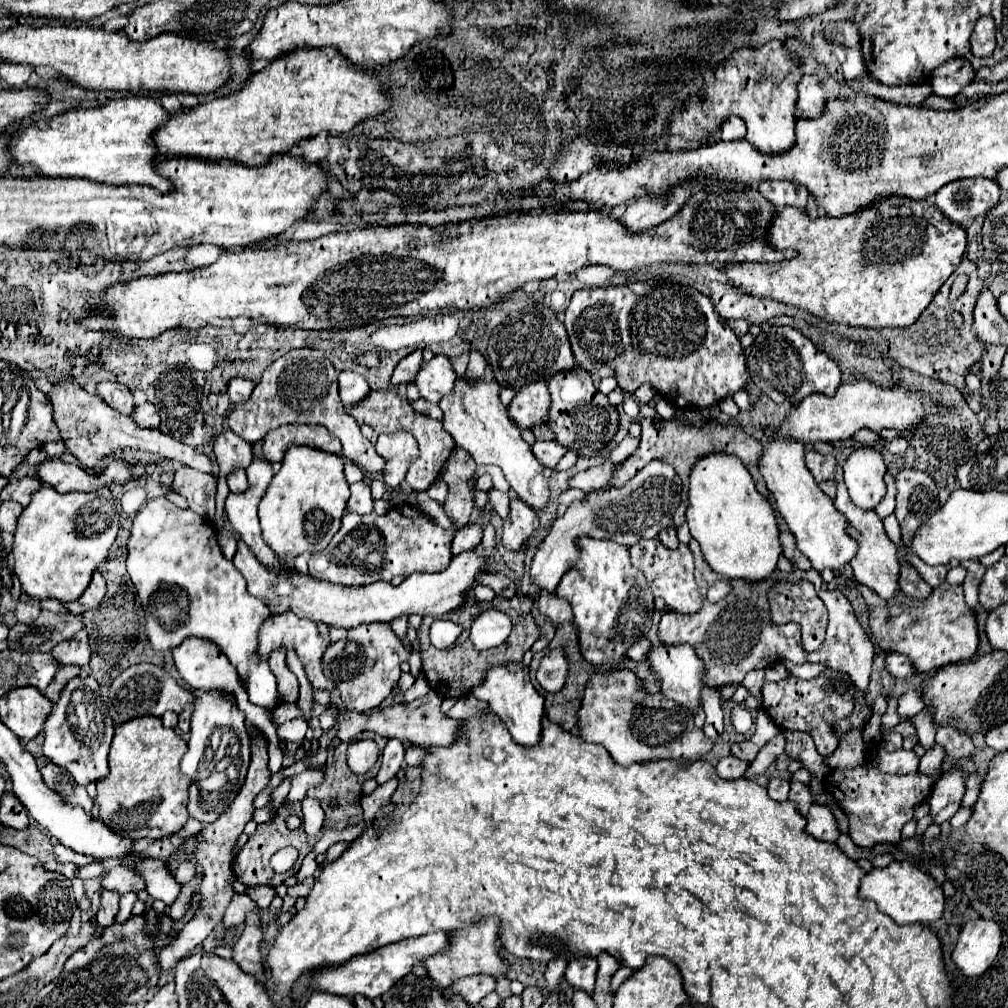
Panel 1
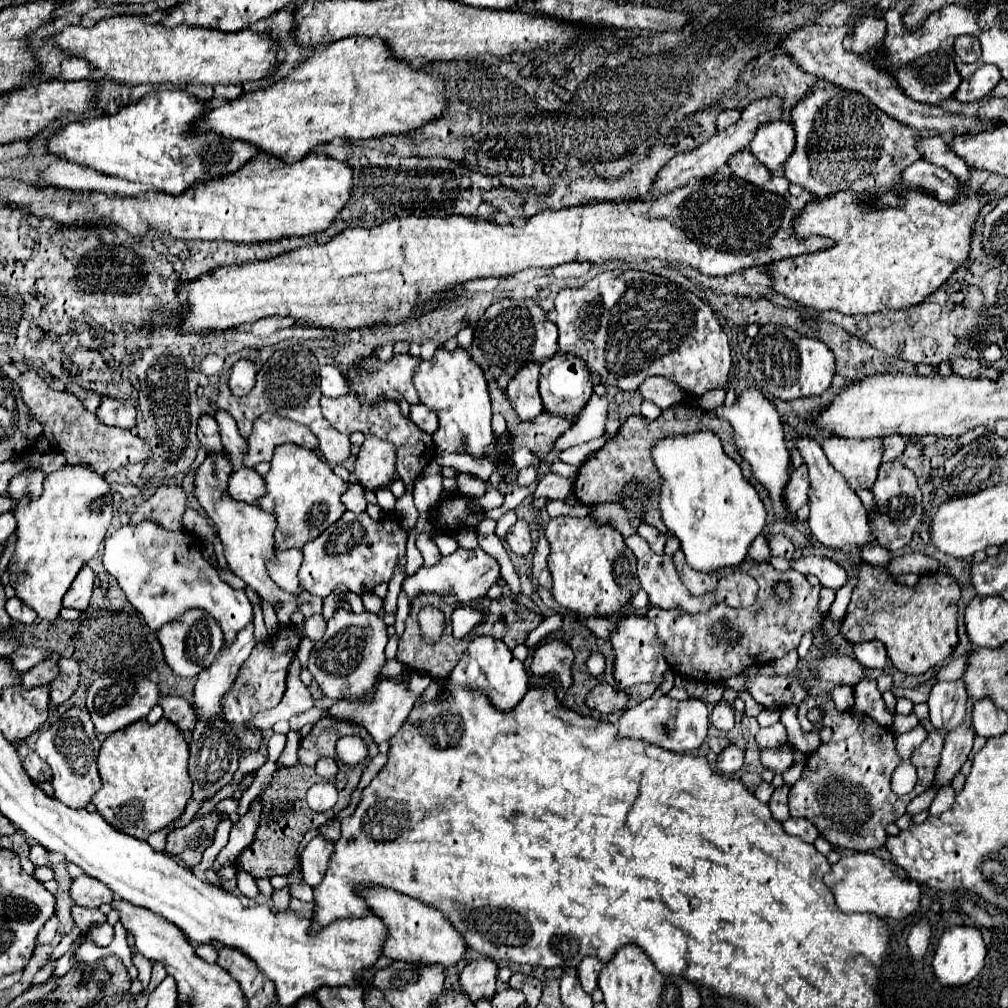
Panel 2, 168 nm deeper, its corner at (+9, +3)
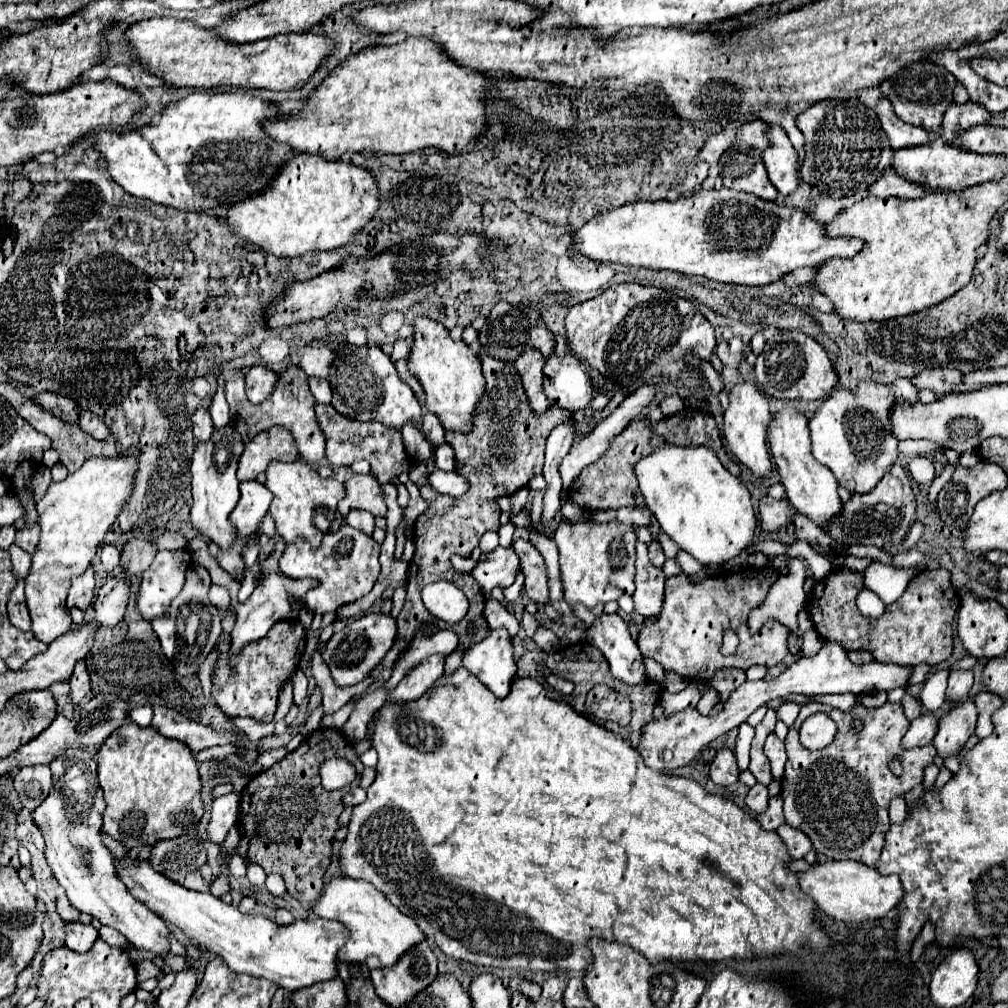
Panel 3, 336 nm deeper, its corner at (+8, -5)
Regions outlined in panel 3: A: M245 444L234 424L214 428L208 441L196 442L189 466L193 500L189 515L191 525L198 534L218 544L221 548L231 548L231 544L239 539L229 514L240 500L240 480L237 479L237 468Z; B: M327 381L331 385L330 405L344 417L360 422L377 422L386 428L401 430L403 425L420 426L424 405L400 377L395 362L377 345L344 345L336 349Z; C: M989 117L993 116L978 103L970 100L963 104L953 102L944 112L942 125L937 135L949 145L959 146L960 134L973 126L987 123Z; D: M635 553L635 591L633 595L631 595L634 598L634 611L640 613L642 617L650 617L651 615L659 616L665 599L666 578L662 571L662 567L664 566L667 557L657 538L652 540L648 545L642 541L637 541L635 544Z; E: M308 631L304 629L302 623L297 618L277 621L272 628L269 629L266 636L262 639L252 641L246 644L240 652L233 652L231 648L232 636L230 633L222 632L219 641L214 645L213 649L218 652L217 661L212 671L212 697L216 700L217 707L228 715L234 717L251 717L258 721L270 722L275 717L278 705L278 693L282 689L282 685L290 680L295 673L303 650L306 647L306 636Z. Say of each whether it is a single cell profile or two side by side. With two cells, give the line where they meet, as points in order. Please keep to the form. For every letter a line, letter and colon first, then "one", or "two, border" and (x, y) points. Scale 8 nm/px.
A: one
B: one
C: one
D: two, border (647, 545), (649, 560), (655, 566), (661, 568)
E: one

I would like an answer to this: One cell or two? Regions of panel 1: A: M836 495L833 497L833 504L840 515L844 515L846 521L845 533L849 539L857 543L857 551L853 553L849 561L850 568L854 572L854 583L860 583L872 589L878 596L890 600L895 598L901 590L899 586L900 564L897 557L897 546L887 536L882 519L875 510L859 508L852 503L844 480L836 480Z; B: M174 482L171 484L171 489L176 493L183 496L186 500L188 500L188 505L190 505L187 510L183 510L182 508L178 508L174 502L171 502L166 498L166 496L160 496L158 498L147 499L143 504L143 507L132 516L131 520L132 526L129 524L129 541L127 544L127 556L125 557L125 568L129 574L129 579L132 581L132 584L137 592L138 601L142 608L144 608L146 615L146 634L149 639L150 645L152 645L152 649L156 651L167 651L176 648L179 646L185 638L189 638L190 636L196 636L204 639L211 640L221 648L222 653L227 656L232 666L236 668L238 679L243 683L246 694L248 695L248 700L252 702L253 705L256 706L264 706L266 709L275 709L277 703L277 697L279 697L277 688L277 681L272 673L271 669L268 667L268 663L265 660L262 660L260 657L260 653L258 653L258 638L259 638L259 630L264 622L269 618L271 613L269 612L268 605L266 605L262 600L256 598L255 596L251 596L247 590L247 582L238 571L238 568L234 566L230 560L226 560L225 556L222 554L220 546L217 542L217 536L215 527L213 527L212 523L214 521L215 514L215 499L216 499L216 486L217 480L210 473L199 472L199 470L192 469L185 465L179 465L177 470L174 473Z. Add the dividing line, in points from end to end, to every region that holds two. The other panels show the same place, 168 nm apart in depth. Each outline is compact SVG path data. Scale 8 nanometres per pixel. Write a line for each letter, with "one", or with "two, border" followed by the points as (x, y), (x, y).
A: one
B: two, border (190, 509), (204, 517), (211, 524)

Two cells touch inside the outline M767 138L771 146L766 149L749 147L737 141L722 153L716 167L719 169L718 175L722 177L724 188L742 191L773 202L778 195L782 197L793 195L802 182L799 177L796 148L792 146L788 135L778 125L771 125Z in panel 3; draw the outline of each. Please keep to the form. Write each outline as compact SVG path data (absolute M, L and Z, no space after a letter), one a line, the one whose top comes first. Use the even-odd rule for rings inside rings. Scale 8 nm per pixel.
M771 125L767 138L771 146L763 149L762 159L768 178L779 195L793 195L802 182L799 177L798 155L788 135L778 125Z
M737 141L722 153L716 167L724 188L755 195L766 201L776 200L779 193L772 185L762 159L763 150Z

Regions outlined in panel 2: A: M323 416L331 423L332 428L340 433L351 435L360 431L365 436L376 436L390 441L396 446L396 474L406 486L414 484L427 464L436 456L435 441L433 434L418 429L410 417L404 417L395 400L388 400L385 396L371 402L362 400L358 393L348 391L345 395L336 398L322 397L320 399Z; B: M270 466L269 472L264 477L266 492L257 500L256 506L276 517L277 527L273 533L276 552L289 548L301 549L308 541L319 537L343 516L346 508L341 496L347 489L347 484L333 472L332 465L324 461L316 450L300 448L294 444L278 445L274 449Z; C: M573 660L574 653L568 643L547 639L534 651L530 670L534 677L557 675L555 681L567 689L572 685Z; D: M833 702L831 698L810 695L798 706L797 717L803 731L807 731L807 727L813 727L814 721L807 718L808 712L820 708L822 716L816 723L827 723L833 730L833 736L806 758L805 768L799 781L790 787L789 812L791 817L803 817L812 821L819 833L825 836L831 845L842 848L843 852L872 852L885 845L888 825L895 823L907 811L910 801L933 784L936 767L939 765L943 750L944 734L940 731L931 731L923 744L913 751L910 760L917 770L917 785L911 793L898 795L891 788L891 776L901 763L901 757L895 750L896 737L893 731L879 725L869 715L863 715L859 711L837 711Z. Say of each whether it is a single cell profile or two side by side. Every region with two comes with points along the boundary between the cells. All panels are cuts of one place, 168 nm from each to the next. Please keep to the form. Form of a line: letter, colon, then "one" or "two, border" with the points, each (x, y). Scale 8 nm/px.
A: one
B: one
C: one
D: one

